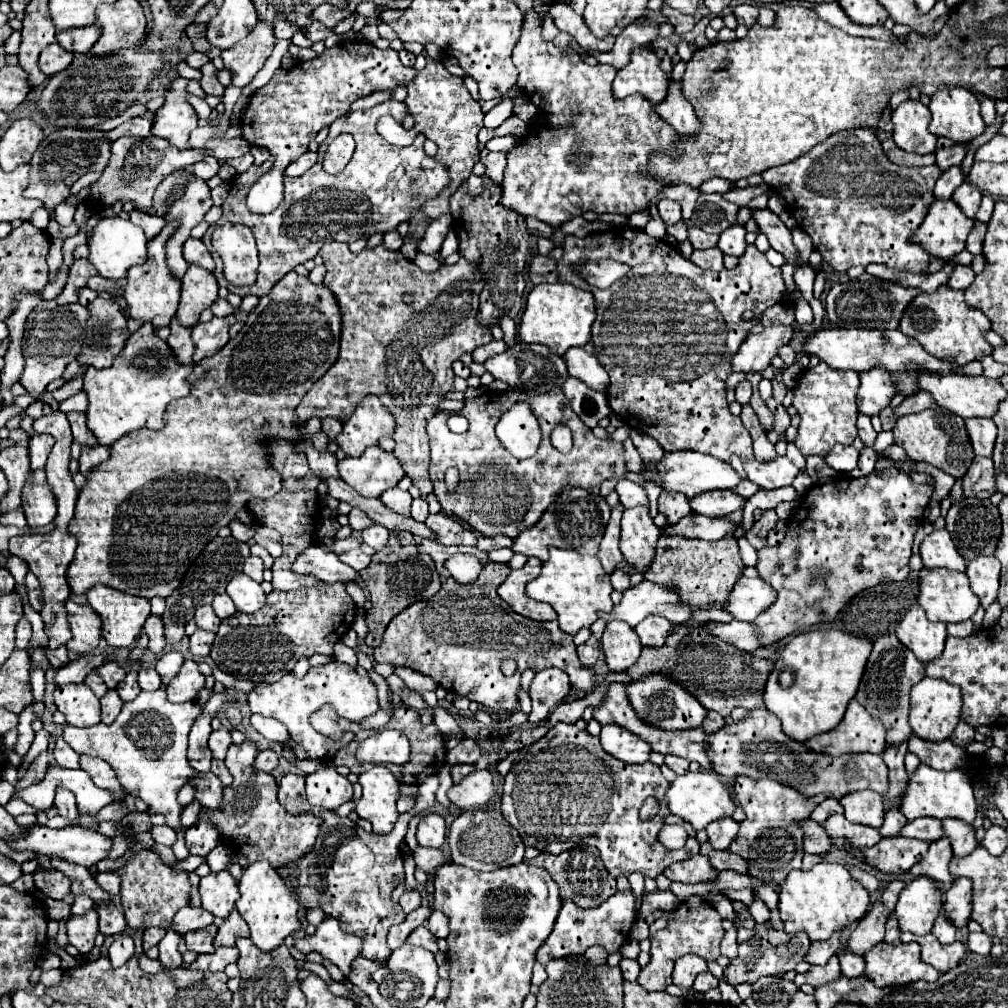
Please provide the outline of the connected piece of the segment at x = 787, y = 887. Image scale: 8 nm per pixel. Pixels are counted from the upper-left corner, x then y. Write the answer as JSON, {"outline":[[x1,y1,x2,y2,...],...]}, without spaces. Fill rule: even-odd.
{"outline":[[818,863,810,871,790,871,786,881,780,885,780,919,784,921,786,933,806,931,810,941,824,941,852,921,862,919,868,911,868,891,850,875,842,863]]}

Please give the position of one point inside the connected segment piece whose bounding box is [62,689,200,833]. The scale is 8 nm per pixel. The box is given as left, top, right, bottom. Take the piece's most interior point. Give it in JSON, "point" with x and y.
{"point":[146,745]}

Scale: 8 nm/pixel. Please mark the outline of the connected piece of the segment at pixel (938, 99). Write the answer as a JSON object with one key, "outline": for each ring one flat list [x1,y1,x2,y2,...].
{"outline":[[950,87,934,93,928,107,932,113,930,133,938,137,968,143,986,129,976,95,964,87]]}

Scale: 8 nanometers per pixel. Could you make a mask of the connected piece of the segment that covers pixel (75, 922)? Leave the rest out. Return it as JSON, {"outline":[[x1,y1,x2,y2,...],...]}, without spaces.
{"outline":[[96,909,88,911,82,917,76,917,76,915,68,917,66,929,68,929,70,945,74,945,80,953,88,953,94,947,94,939,98,935,98,913,96,913]]}

